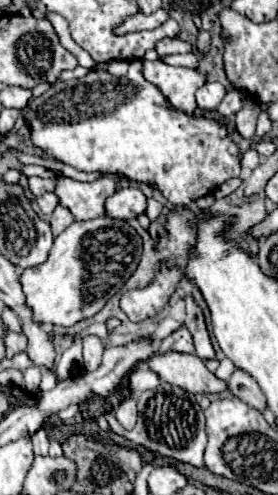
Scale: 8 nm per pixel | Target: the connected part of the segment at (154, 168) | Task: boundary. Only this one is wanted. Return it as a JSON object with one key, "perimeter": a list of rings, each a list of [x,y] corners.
{"perimeter":[[[132,61],[130,69],[128,69],[128,73],[124,77],[114,77],[108,71],[94,71],[94,73],[88,73],[86,77],[82,77],[82,79],[70,79],[70,81],[56,83],[56,85],[52,85],[44,95],[40,95],[32,103],[32,111],[28,113],[26,119],[30,121],[30,133],[32,133],[34,145],[42,147],[44,151],[48,151],[58,161],[62,161],[66,165],[72,165],[72,167],[76,167],[80,171],[110,171],[110,173],[126,175],[126,177],[130,177],[130,179],[134,179],[138,183],[152,183],[176,207],[190,207],[190,205],[194,205],[194,201],[198,197],[214,193],[224,181],[240,175],[240,157],[242,155],[240,155],[238,145],[232,139],[232,129],[224,121],[220,121],[220,119],[210,119],[210,117],[204,117],[204,115],[196,117],[196,115],[182,113],[180,109],[174,109],[170,105],[170,101],[166,101],[166,97],[162,97],[162,91],[156,85],[150,85],[150,81],[144,79],[142,61]]]}

